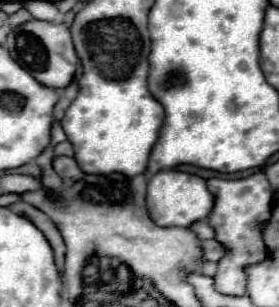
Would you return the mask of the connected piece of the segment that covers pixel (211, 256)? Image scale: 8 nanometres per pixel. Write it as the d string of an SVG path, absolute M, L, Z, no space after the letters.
M206 241L206 261L220 261L226 255L226 249L220 241Z

